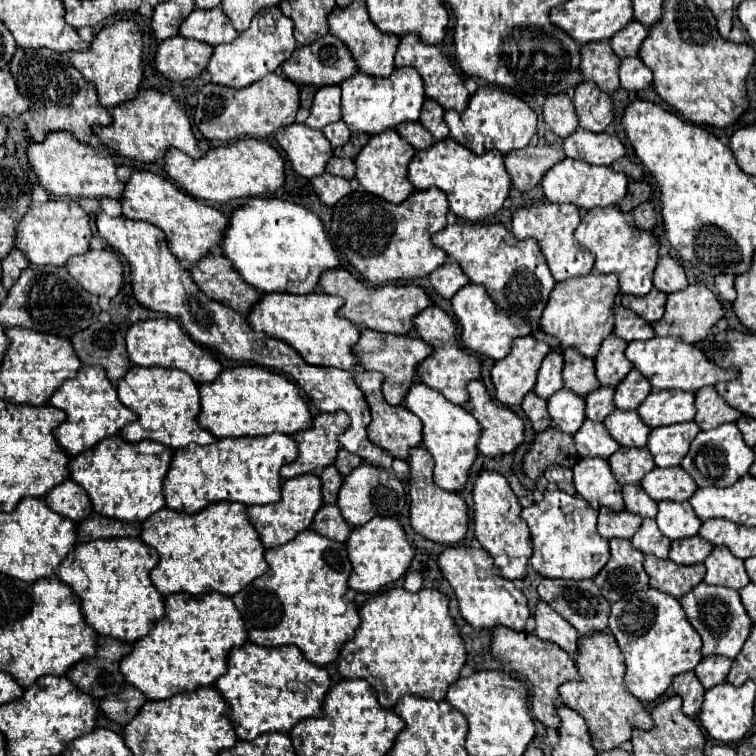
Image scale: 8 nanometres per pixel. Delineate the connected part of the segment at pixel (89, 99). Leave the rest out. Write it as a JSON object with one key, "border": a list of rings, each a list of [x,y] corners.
{"border":[[[18,49],[10,61],[10,71],[22,95],[32,101],[30,121],[26,125],[32,141],[44,141],[52,131],[70,131],[80,141],[88,143],[94,125],[112,123],[112,115],[100,105],[96,87],[86,81],[70,63],[70,57],[50,49]]]}

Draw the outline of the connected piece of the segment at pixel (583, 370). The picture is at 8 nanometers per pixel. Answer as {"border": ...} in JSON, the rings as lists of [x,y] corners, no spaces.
{"border":[[[564,349],[564,385],[578,393],[578,395],[588,395],[600,387],[600,381],[596,379],[594,373],[594,359],[580,355],[576,349]]]}

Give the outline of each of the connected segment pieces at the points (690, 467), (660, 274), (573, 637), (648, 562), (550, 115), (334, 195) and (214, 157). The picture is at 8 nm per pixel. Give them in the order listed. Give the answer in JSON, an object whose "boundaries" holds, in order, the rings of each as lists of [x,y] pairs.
{"boundaries":[[[[724,423],[716,429],[700,431],[680,465],[696,481],[698,487],[730,487],[744,473],[748,473],[752,463],[754,463],[754,451],[744,443],[736,423]]],[[[670,255],[660,257],[656,273],[654,273],[654,287],[660,289],[662,293],[676,293],[684,289],[686,285],[688,281],[684,275],[684,265]]],[[[538,603],[536,607],[536,635],[544,641],[556,643],[570,657],[578,655],[580,633],[546,603]]],[[[646,555],[644,569],[650,575],[650,587],[668,593],[676,599],[694,589],[704,579],[706,573],[704,563],[678,565],[670,559],[656,559],[652,555]]],[[[548,95],[544,105],[544,119],[558,137],[568,137],[578,129],[578,115],[568,95]]],[[[322,173],[318,177],[312,179],[312,185],[318,193],[318,197],[326,203],[326,205],[336,205],[344,195],[352,193],[350,181],[338,175],[330,175],[330,173]]],[[[240,139],[222,147],[212,147],[202,159],[192,159],[178,149],[170,149],[164,157],[168,175],[186,193],[210,203],[226,203],[240,197],[268,197],[284,185],[284,159],[266,141]]]]}

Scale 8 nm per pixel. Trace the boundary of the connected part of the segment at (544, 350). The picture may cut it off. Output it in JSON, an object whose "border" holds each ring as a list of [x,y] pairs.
{"border":[[[532,335],[514,339],[510,355],[492,367],[496,399],[506,407],[520,405],[524,395],[534,389],[540,363],[548,353],[550,345],[536,341]]]}

